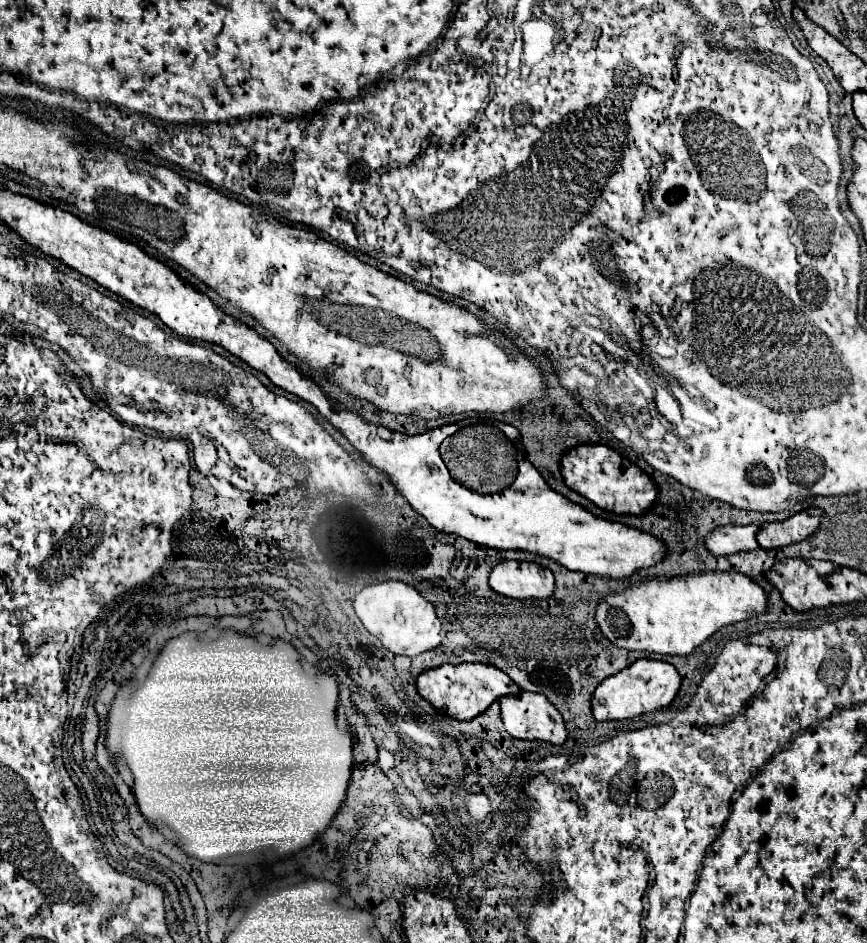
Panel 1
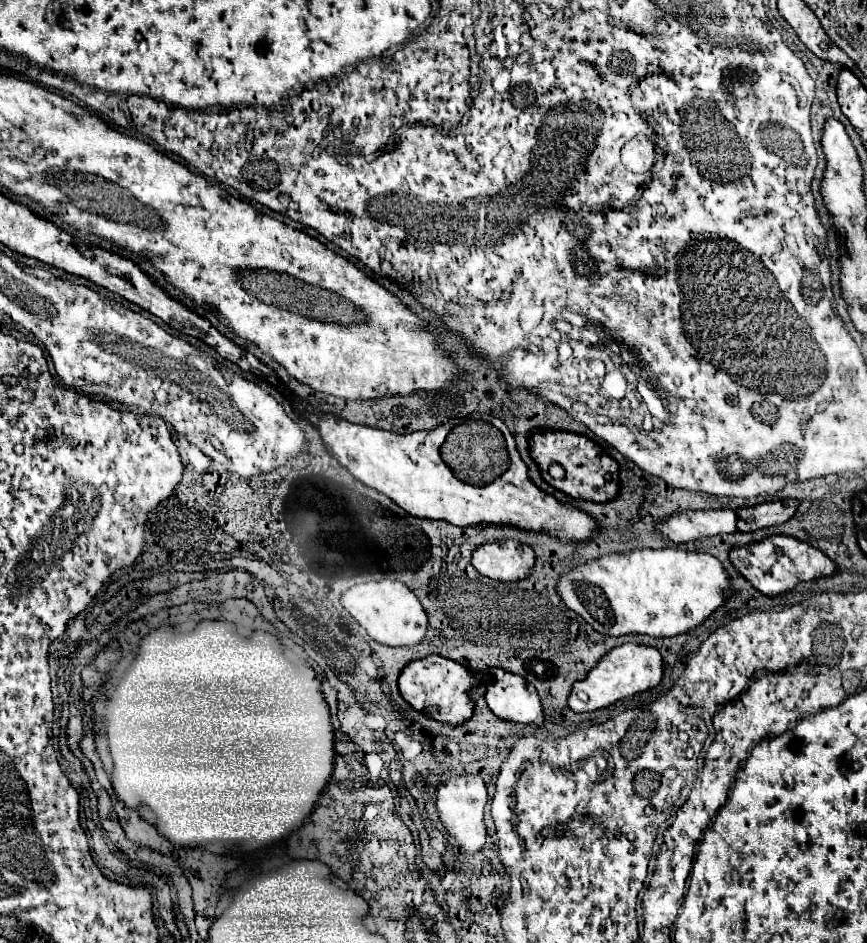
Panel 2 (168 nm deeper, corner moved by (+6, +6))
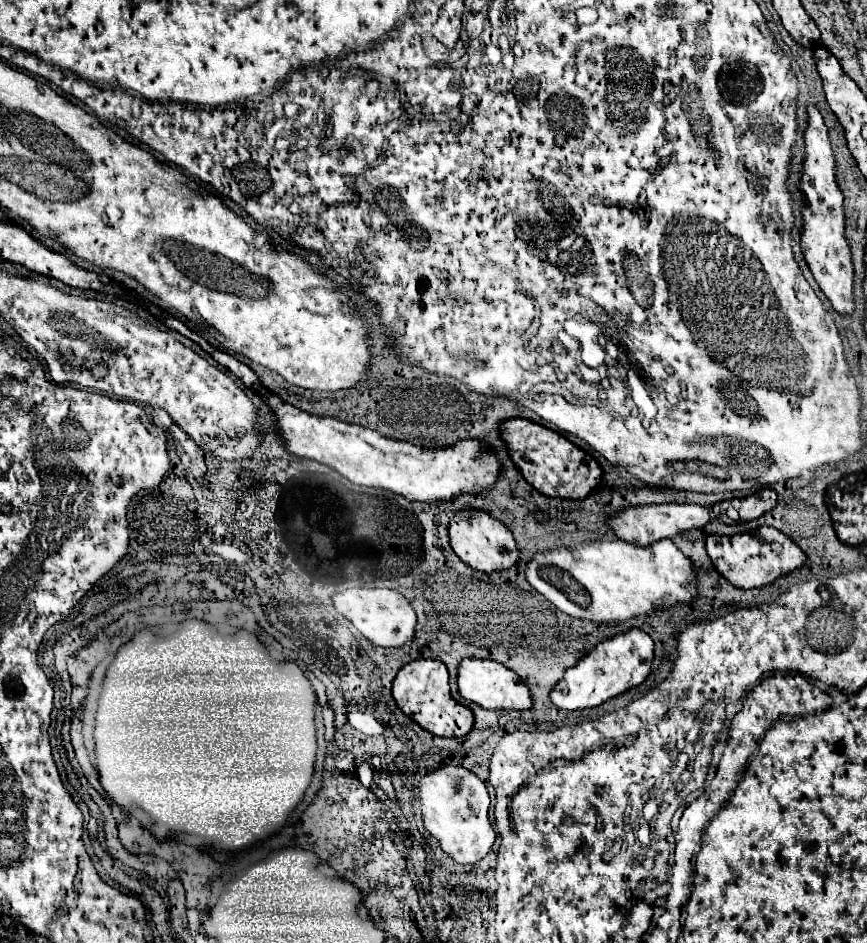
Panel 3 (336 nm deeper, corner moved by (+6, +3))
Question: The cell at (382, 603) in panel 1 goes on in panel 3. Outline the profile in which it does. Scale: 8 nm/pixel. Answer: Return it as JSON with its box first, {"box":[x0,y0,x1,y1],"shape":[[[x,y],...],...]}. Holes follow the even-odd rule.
{"box":[332,588,416,648],"shape":[[[348,588],[344,592],[336,592],[332,596],[334,608],[348,618],[356,630],[368,638],[372,644],[376,646],[384,646],[384,648],[392,648],[392,646],[402,646],[410,640],[410,636],[414,636],[414,626],[416,626],[416,612],[412,610],[410,602],[400,596],[396,590],[390,588]]]}

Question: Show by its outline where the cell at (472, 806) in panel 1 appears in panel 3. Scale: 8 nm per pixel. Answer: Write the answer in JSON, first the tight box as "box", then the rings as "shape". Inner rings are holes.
{"box":[418,764,496,864],"shape":[[[444,764],[436,772],[428,772],[420,778],[418,796],[426,832],[438,840],[440,848],[452,860],[460,864],[476,864],[490,852],[496,840],[496,832],[488,820],[490,796],[486,784],[474,772],[462,766]]]}

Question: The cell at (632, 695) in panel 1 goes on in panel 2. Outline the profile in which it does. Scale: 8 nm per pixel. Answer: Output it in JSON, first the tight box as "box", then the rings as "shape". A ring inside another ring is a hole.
{"box":[568,643,664,713],"shape":[[[634,643],[618,645],[612,649],[612,653],[602,657],[602,661],[586,675],[584,681],[574,683],[572,693],[568,697],[568,705],[576,713],[588,713],[588,711],[610,707],[620,699],[654,689],[662,681],[662,673],[664,673],[662,655],[658,653],[656,647],[634,645]]]}

